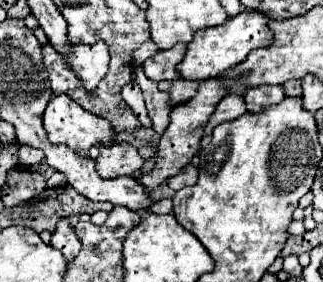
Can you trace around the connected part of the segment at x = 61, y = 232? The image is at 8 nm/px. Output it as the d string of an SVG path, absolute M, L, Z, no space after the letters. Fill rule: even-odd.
M62 216L58 220L58 226L56 226L56 232L52 234L52 242L50 242L56 250L60 250L66 260L74 260L80 252L80 240L74 232L74 226L70 224L70 218L68 216Z

